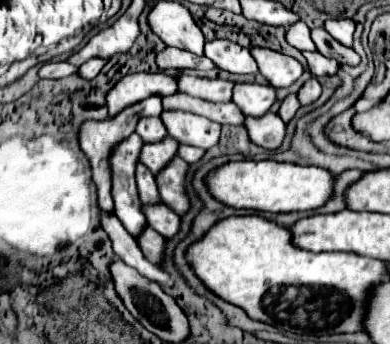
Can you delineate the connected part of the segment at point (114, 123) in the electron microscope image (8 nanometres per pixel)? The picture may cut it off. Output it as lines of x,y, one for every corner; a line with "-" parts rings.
150,96
126,110
122,110
118,116
102,120
102,122
84,122
80,128
80,148
86,152
86,156
90,158
92,164
92,180
98,186
98,204
102,208
102,212
106,214
114,214
114,200
110,196
110,188
112,188
112,178
110,178
110,160
108,156
114,152
114,146
118,146
122,140
126,140
126,136
136,132
136,124
140,120
140,116
160,116
162,114
162,98
158,96

